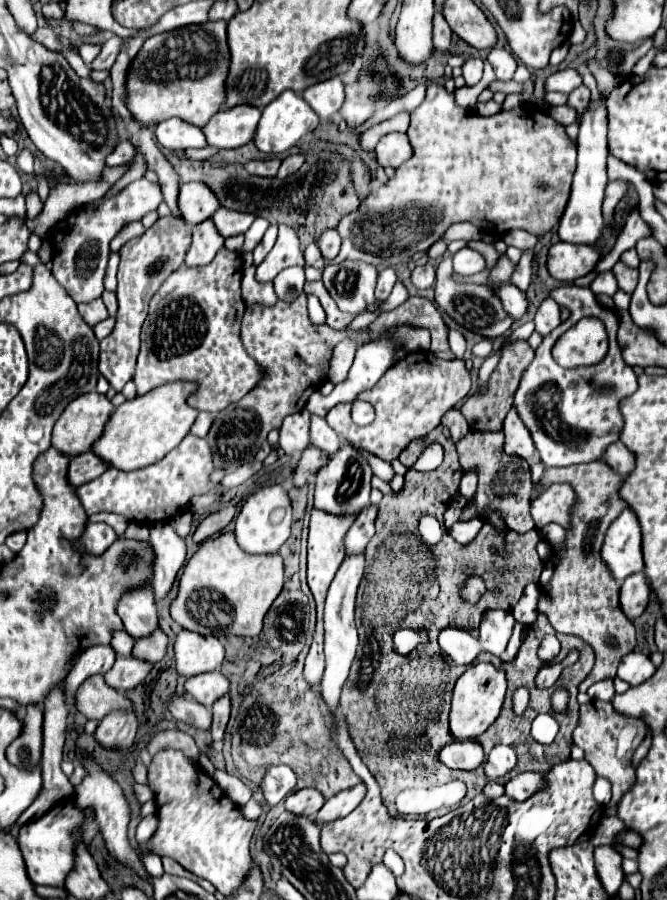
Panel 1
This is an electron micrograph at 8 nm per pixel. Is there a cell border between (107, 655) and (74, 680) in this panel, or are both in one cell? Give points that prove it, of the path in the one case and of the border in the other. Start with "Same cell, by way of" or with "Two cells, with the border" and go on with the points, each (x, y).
Same cell, by way of (91, 657)

